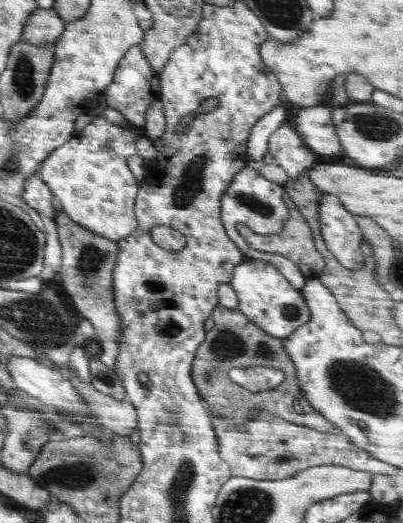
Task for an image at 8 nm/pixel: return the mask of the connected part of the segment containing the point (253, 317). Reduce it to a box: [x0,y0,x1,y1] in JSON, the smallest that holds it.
[230,257,312,339]

